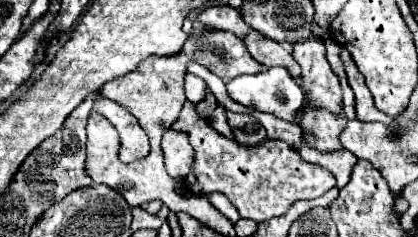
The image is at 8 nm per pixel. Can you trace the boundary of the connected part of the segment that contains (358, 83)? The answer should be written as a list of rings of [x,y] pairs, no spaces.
[[[342,50],[342,62],[346,64],[346,76],[348,76],[350,88],[354,90],[354,96],[356,96],[356,118],[362,120],[362,122],[392,124],[396,118],[394,116],[386,116],[384,112],[376,110],[374,98],[372,98],[372,94],[370,94],[370,90],[366,86],[366,80],[358,72],[358,68],[354,66],[354,60],[350,58],[350,54],[346,54],[346,50]]]

